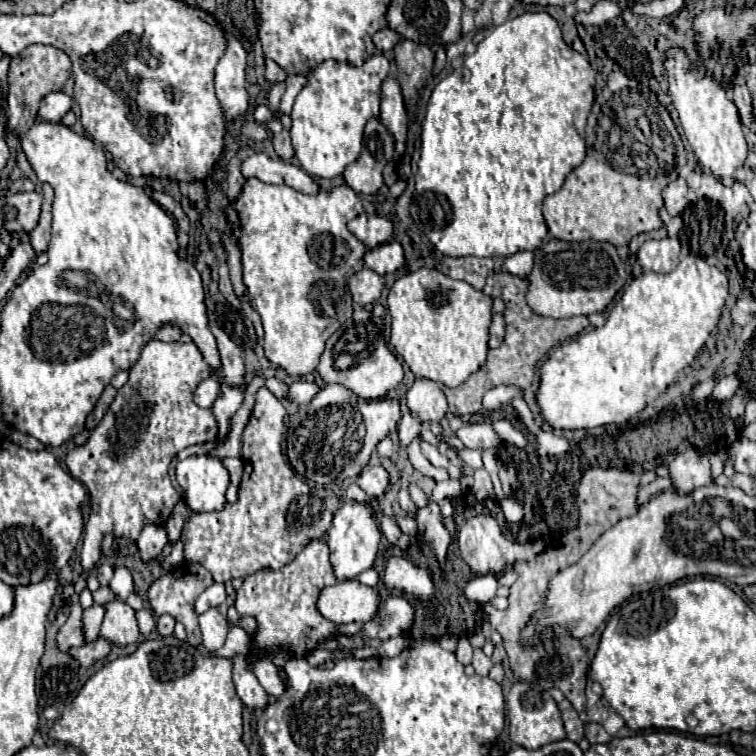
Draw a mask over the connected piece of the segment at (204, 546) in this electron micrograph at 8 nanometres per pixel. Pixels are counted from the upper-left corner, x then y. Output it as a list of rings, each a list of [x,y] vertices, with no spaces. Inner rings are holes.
[[[263,386],[257,392],[257,402],[249,424],[243,432],[241,458],[245,472],[239,484],[239,496],[235,504],[225,504],[219,512],[193,514],[185,532],[185,560],[203,564],[215,582],[227,582],[233,578],[245,578],[263,568],[281,568],[289,564],[311,540],[321,538],[333,518],[339,498],[333,490],[315,488],[303,482],[299,476],[279,476],[293,472],[285,462],[283,438],[285,438],[285,408]]]

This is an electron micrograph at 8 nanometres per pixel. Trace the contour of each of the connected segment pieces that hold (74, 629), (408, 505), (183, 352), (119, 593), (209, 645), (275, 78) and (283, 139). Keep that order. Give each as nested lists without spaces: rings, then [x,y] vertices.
[[[71,604],[71,612],[67,622],[57,632],[57,646],[61,652],[67,652],[69,648],[83,646],[83,632],[81,632],[81,604]]]
[[[401,489],[401,490],[399,491],[398,501],[399,501],[399,504],[400,504],[401,508],[402,508],[404,511],[406,511],[406,512],[412,514],[413,516],[416,515],[418,509],[415,507],[415,505],[414,505],[413,502],[411,501],[407,489]]]
[[[151,340],[143,350],[135,366],[129,368],[129,380],[127,384],[117,390],[115,400],[107,408],[103,420],[91,430],[89,440],[83,446],[73,448],[65,464],[75,480],[79,480],[91,498],[91,512],[85,524],[85,536],[83,536],[83,548],[81,548],[81,564],[85,572],[91,572],[95,564],[101,558],[101,538],[105,532],[111,532],[113,536],[133,540],[139,536],[141,528],[145,524],[163,526],[173,512],[175,504],[181,500],[179,492],[173,488],[169,478],[169,464],[171,458],[177,456],[183,448],[215,440],[217,428],[215,418],[209,410],[199,408],[193,402],[193,392],[199,386],[199,382],[207,380],[211,376],[211,366],[205,362],[197,346],[181,344],[181,342],[159,342]]]
[[[125,567],[115,568],[109,588],[119,600],[125,601],[134,590],[134,586],[130,586],[130,581],[132,581],[132,573],[129,569]]]
[[[209,608],[207,612],[203,612],[199,616],[199,626],[201,626],[201,634],[203,634],[203,646],[207,648],[207,652],[217,652],[223,648],[229,626],[227,626],[227,618],[219,612],[219,608]]]
[[[265,62],[265,78],[275,84],[275,82],[285,82],[287,74],[275,64],[275,62]]]
[[[281,116],[281,124],[283,124],[283,130],[279,134],[273,134],[273,146],[275,146],[275,152],[279,154],[281,160],[291,160],[293,158],[293,146],[291,146],[291,140],[289,140],[289,128],[291,128],[291,118],[289,116]]]

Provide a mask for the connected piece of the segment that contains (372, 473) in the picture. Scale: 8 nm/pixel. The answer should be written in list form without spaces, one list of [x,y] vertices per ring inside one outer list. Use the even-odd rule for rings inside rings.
[[[367,466],[357,478],[357,486],[363,488],[371,498],[383,496],[385,488],[389,484],[389,474],[383,466]]]

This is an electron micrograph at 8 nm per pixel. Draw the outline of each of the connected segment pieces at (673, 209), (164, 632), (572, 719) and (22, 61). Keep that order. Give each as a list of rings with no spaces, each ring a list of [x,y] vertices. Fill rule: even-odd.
[[[677,178],[673,180],[665,190],[663,190],[663,202],[665,202],[665,208],[671,216],[677,216],[683,212],[683,208],[687,206],[687,200],[685,200],[685,194],[687,194],[687,182],[683,178]]]
[[[163,614],[163,616],[157,618],[157,630],[159,630],[161,636],[171,636],[173,628],[175,628],[175,618],[173,616]]]
[[[569,700],[559,702],[559,710],[561,710],[561,716],[563,716],[567,738],[573,740],[573,742],[581,740],[583,738],[583,722],[581,722],[579,714],[575,712],[575,708],[571,706],[571,702]]]
[[[33,44],[27,46],[13,62],[9,68],[9,118],[7,124],[13,132],[25,132],[39,110],[39,100],[53,92],[53,90],[61,90],[61,86],[67,82],[71,74],[71,62],[67,58],[65,52],[53,48],[53,46],[41,46],[41,44]]]

